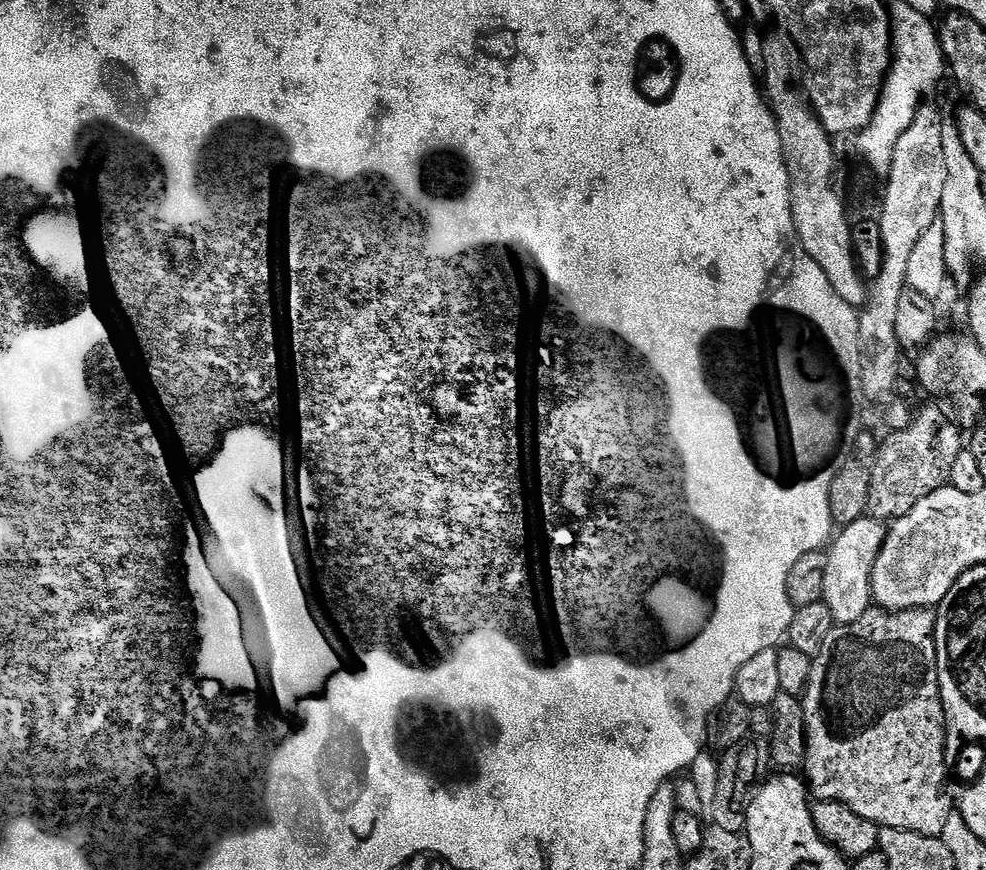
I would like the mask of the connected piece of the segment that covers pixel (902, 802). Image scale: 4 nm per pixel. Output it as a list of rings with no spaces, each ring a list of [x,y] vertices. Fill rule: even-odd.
[[[873,606],[866,614],[862,614],[862,618],[858,618],[858,622],[832,627],[826,634],[821,648],[812,657],[802,703],[805,720],[804,734],[807,740],[802,776],[809,793],[816,800],[842,802],[842,806],[850,806],[854,814],[862,814],[862,818],[870,818],[870,822],[874,822],[880,829],[893,828],[903,832],[917,832],[923,836],[943,837],[946,822],[954,811],[954,800],[946,783],[949,775],[944,747],[948,741],[948,725],[944,723],[944,703],[940,697],[938,662],[936,661],[936,613],[932,608],[911,608],[901,612],[889,612],[887,608]]]

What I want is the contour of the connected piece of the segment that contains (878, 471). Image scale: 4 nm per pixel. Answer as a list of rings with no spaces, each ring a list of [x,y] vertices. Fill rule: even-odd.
[[[924,408],[913,415],[912,423],[901,432],[887,433],[885,440],[879,441],[876,450],[876,461],[872,467],[870,478],[870,498],[868,499],[867,515],[874,520],[891,522],[900,516],[910,514],[922,498],[930,498],[934,490],[949,487],[950,469],[954,466],[954,458],[962,451],[960,444],[960,432],[957,421],[951,415],[948,416],[940,408]]]

